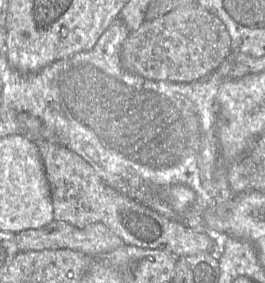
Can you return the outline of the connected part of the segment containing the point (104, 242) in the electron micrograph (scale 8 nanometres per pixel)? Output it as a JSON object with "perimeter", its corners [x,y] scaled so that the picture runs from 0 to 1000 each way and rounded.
{"perimeter":[[[200,777],[166,802],[64,823],[60,862],[72,890],[268,880],[370,908],[468,866],[468,855],[389,788],[294,806]]]}

